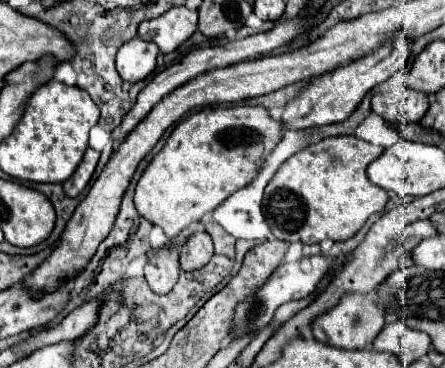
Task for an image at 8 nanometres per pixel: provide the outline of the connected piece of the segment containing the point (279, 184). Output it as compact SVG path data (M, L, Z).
M334 136L334 138L324 138L316 144L310 144L308 148L296 152L290 156L274 174L274 178L268 182L264 190L264 200L262 200L262 210L266 216L266 222L272 230L272 234L280 240L286 242L302 242L302 244L318 244L326 238L338 242L338 240L348 240L352 238L364 222L376 214L382 212L388 194L380 186L374 186L366 178L366 168L372 160L376 160L384 152L382 146L374 146L370 142L364 142L356 136Z

